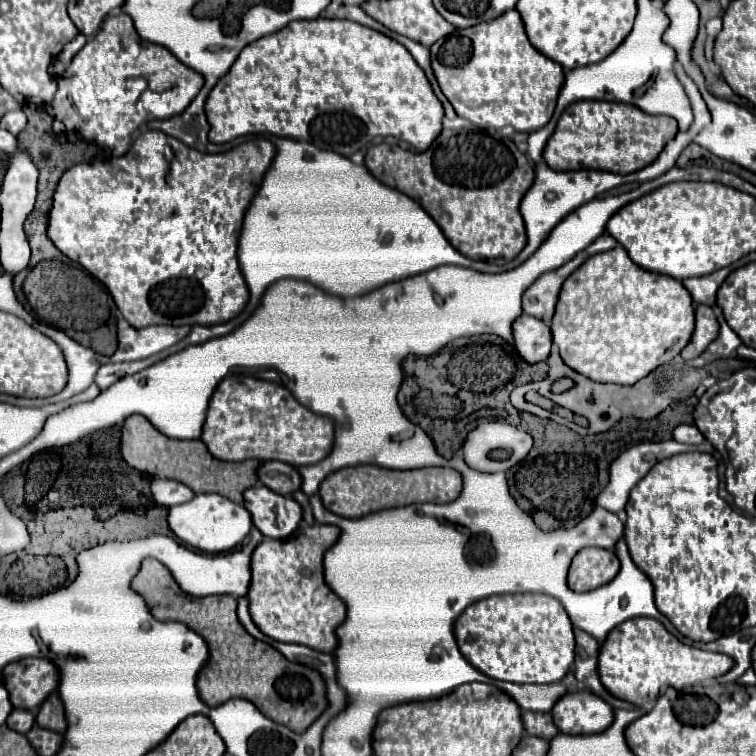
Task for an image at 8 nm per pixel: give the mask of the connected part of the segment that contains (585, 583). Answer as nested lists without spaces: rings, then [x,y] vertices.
[[[598,547],[580,549],[572,559],[568,571],[568,587],[578,593],[592,591],[612,581],[618,571],[620,571],[620,561],[616,559],[614,551]]]

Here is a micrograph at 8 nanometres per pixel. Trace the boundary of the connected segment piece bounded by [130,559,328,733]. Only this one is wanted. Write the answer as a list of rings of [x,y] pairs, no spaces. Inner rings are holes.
[[[144,559],[140,571],[132,579],[130,587],[146,601],[148,611],[158,621],[178,621],[196,631],[208,645],[210,657],[198,673],[200,699],[216,707],[232,697],[252,701],[268,719],[286,725],[296,733],[304,733],[316,717],[326,709],[326,687],[318,671],[298,663],[290,663],[280,651],[264,641],[250,637],[236,617],[236,599],[232,595],[192,597],[186,595],[170,571],[156,559]]]

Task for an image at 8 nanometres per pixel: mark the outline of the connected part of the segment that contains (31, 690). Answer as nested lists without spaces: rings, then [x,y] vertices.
[[[20,659],[4,667],[4,687],[16,709],[36,711],[44,699],[58,687],[60,673],[48,659]]]

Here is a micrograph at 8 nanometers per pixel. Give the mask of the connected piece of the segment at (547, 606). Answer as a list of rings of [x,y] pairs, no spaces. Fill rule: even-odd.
[[[540,593],[486,597],[462,611],[454,635],[468,663],[498,681],[556,683],[540,679],[562,679],[574,659],[574,633],[564,607]]]

